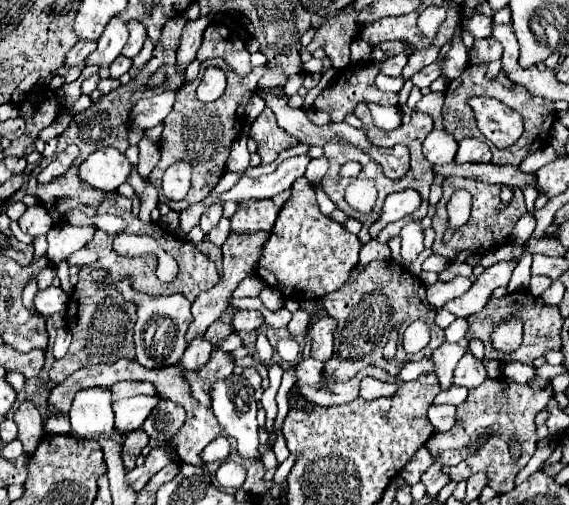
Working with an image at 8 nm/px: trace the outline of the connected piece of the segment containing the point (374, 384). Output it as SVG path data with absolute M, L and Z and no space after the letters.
M365 377L361 381L361 397L363 399L377 399L377 397L391 397L397 391L395 383L381 383L377 379Z

